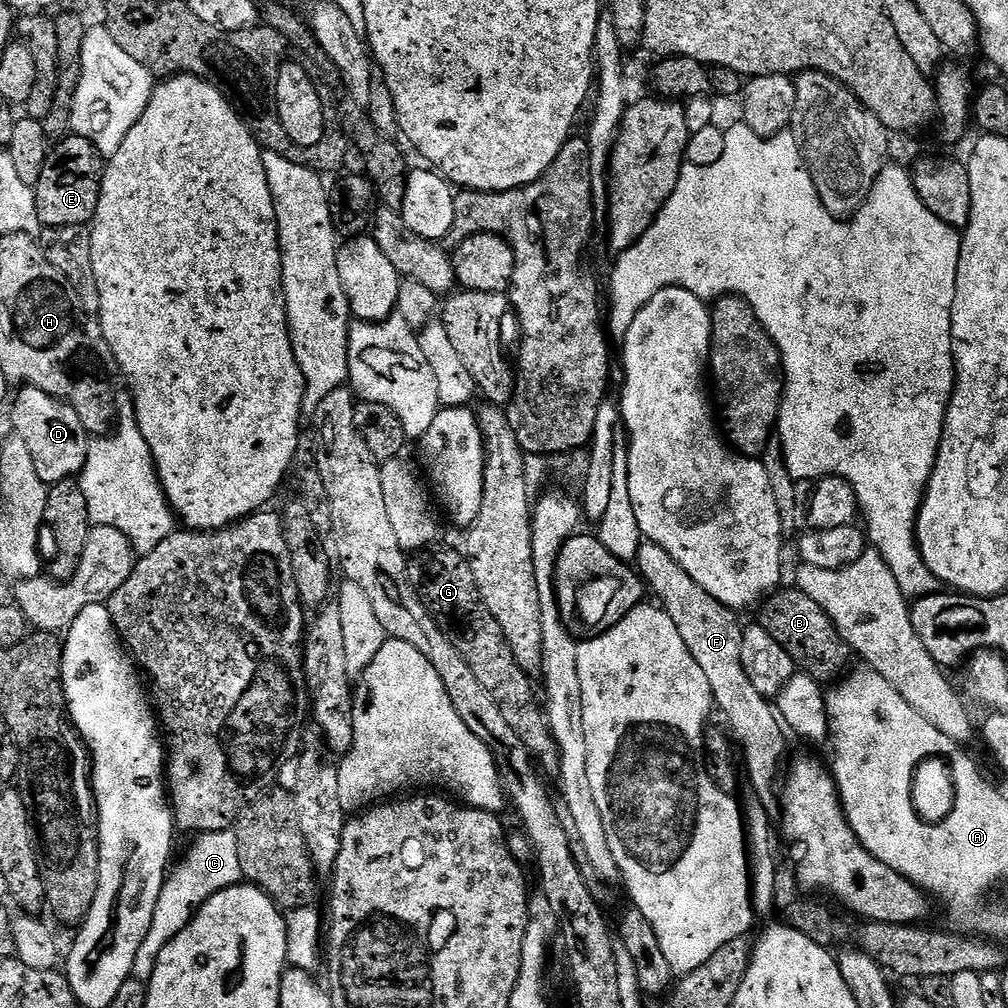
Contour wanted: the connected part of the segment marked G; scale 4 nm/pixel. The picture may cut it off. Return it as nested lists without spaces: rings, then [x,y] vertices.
[[[444,548],[431,556],[431,551],[424,550],[411,557],[408,566],[408,579],[416,589],[422,606],[433,618],[440,621],[440,628],[450,638],[450,642],[466,658],[470,670],[474,670],[474,678],[484,687],[486,694],[494,698],[494,706],[498,706],[498,714],[506,718],[510,730],[522,738],[522,746],[532,755],[539,771],[545,777],[559,777],[560,751],[558,742],[554,742],[554,734],[550,734],[548,718],[544,715],[538,692],[532,689],[529,673],[514,658],[506,638],[502,634],[502,626],[490,614],[480,597],[478,582],[474,582],[474,570],[470,570],[463,551]]]

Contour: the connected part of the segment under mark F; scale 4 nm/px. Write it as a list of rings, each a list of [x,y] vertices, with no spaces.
[[[641,543],[634,561],[641,580],[657,596],[659,607],[678,626],[678,634],[682,634],[682,642],[686,642],[686,650],[694,654],[694,662],[702,666],[702,674],[706,674],[706,682],[710,682],[712,699],[718,712],[728,719],[726,725],[746,769],[746,780],[750,783],[750,791],[759,798],[764,807],[772,810],[778,804],[778,785],[782,780],[782,769],[785,767],[784,755],[788,752],[788,744],[784,741],[785,729],[782,727],[777,710],[754,686],[746,672],[742,670],[742,634],[744,628],[735,611],[728,608],[714,594],[706,594],[662,546]]]

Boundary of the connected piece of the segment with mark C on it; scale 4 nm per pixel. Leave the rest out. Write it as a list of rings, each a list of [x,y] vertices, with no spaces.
[[[235,831],[205,832],[197,835],[189,850],[188,856],[180,860],[180,865],[169,871],[162,890],[158,894],[158,906],[154,906],[154,918],[150,922],[150,930],[146,930],[146,938],[142,938],[142,946],[138,946],[138,958],[134,958],[132,976],[137,980],[147,981],[154,974],[158,954],[166,950],[166,942],[170,942],[192,920],[192,916],[214,894],[242,880],[242,866],[238,862],[238,838]]]

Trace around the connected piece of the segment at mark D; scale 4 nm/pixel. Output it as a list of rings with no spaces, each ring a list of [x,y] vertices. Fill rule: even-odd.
[[[27,386],[21,387],[20,392],[11,401],[12,428],[18,438],[26,442],[30,455],[34,457],[34,467],[38,469],[38,478],[49,486],[64,479],[75,480],[86,466],[86,454],[90,437],[82,426],[82,418],[74,414],[74,410],[66,402],[46,394],[46,390],[38,390]]]

